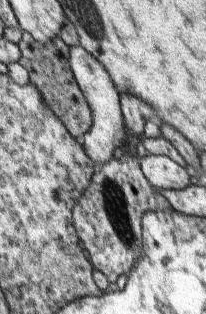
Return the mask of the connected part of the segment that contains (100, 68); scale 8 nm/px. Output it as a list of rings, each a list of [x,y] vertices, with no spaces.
[[[83,46],[70,47],[69,61],[74,78],[92,111],[92,126],[81,137],[81,144],[94,161],[95,166],[102,166],[114,158],[113,153],[115,153],[117,147],[125,149],[127,144],[126,137],[128,133],[126,132],[124,115],[120,106],[120,93],[105,66]]]

